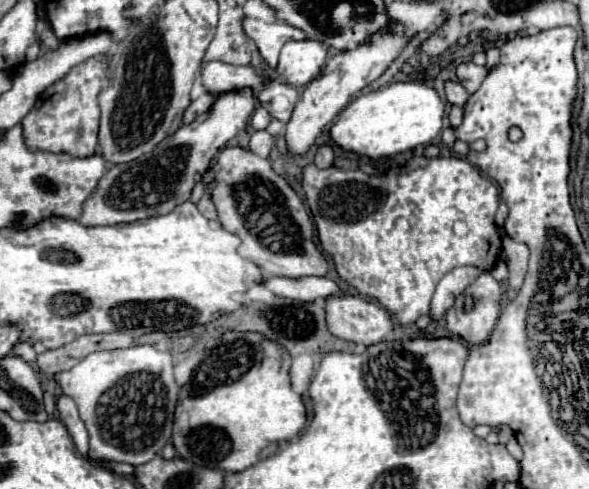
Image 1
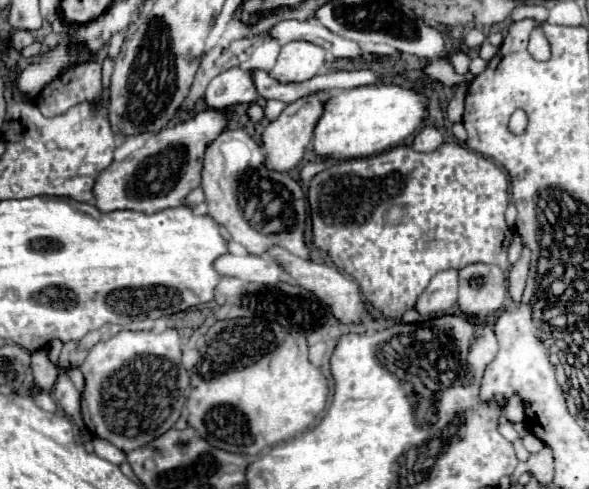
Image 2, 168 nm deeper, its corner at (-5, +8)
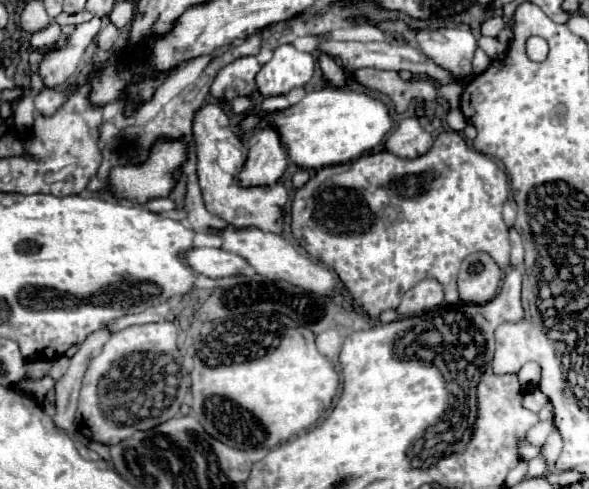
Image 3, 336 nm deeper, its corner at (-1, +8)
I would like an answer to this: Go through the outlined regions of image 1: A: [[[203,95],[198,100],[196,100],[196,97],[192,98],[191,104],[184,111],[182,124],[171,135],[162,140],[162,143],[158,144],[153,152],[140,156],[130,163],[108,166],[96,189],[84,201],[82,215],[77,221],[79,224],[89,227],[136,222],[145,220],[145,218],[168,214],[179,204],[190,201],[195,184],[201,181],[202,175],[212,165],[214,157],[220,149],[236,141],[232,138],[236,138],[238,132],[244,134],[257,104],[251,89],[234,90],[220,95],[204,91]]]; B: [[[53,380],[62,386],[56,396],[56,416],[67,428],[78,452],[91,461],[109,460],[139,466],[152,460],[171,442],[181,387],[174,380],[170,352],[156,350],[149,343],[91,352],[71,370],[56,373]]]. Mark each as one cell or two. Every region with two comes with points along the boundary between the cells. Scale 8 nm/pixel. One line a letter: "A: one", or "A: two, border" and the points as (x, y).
A: two, border (217, 95), (204, 113), (201, 113), (188, 123), (182, 124)
B: two, border (60, 393), (67, 395), (78, 410), (88, 437), (87, 453), (89, 456)

